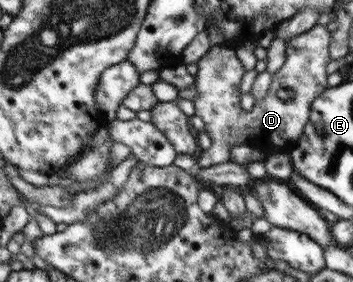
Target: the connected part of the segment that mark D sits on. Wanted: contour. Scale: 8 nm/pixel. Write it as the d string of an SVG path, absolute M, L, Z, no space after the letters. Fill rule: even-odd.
M315 24L309 31L291 38L286 43L286 60L277 72L273 74L273 79L267 95L263 99L257 100L251 110L241 109L239 105L239 83L245 73L245 68L239 63L236 50L224 45L215 45L197 62L198 72L195 79L195 88L197 88L197 99L193 101L195 106L195 115L198 115L205 124L205 130L211 138L212 144L207 151L202 154L197 166L206 167L218 163L225 163L231 160L231 149L239 145L247 145L253 149L261 149L268 158L273 153L289 152L297 143L299 137L304 132L305 125L309 122L311 104L314 98L319 97L327 85L327 64L331 61L330 44L333 33L327 30L323 24ZM279 89L291 89L293 96L289 100L281 100L277 91Z

